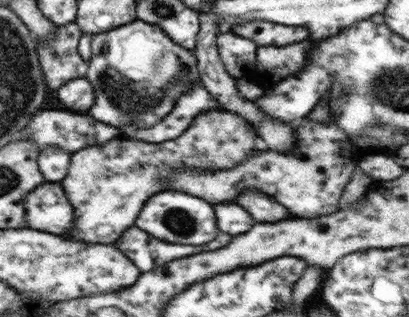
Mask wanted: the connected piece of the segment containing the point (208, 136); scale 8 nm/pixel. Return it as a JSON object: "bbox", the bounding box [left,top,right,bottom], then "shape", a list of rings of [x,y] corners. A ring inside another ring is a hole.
{"bbox":[61,110,258,244],"shape":[[[210,110],[210,113],[198,116],[190,124],[190,127],[174,141],[150,145],[150,143],[142,143],[142,141],[112,139],[100,147],[88,147],[88,149],[74,152],[71,155],[67,176],[61,182],[63,191],[75,211],[74,227],[71,227],[72,231],[66,237],[76,241],[86,241],[86,243],[114,244],[128,227],[134,225],[134,219],[138,217],[148,198],[152,197],[154,193],[164,191],[164,187],[166,187],[164,181],[174,169],[184,169],[184,167],[194,169],[194,165],[198,169],[210,169],[212,165],[214,165],[214,169],[228,169],[228,167],[232,169],[236,163],[244,161],[258,150],[254,145],[254,140],[257,137],[258,134],[254,132],[252,125],[237,114]]]}

